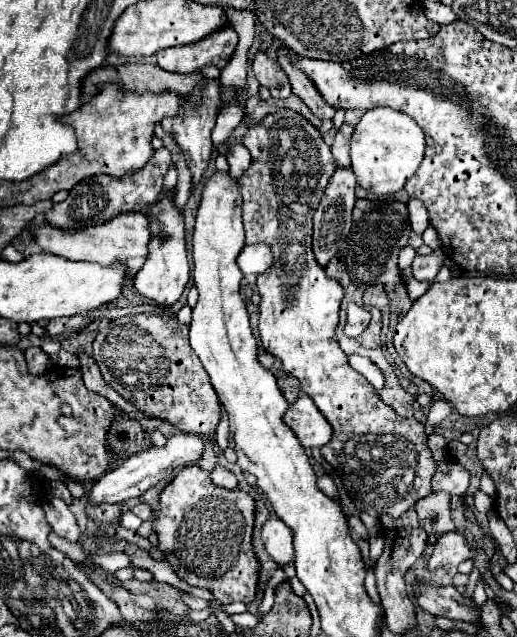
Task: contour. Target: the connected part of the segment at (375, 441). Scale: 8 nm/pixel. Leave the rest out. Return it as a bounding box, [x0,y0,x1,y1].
[237,108,435,520]

